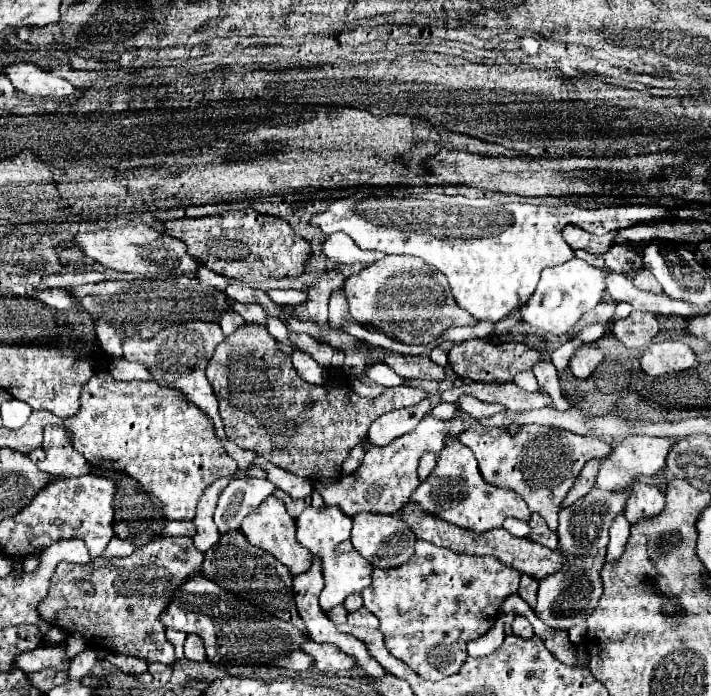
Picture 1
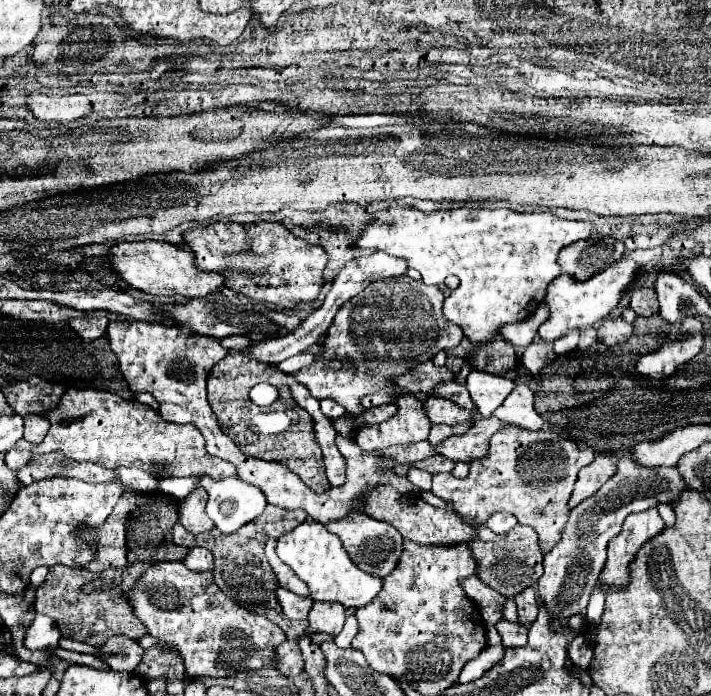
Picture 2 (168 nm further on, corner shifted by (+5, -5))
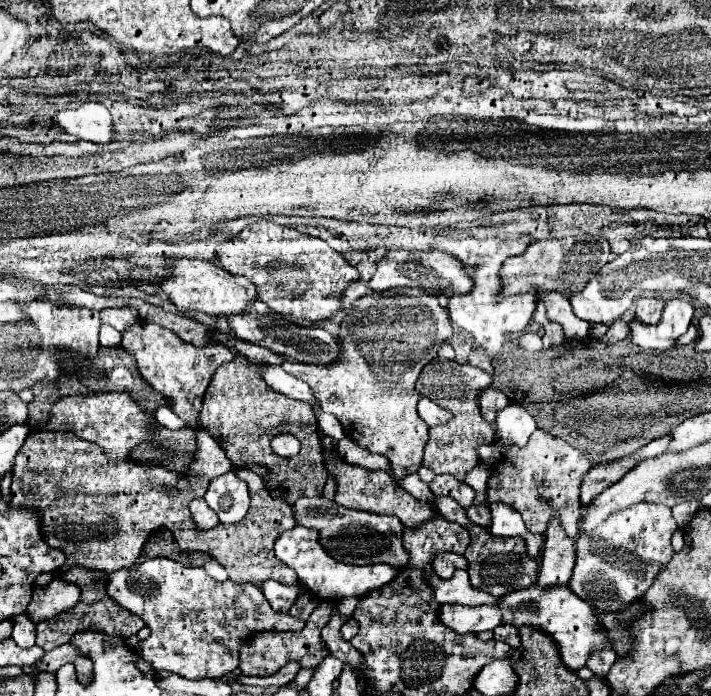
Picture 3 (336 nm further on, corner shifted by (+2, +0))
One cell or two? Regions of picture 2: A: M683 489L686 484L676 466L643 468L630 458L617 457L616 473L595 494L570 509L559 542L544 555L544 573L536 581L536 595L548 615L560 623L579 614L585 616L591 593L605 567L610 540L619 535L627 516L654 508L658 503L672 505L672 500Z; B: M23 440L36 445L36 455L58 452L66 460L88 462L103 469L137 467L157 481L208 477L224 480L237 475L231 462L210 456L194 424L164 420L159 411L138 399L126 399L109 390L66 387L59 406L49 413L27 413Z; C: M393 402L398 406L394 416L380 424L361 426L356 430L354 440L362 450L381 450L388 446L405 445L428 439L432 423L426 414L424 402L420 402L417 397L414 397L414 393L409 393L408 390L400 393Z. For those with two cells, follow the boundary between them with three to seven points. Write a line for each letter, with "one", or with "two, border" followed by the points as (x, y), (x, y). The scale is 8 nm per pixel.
A: one
B: two, border (46, 413), (50, 423), (49, 430), (36, 445)
C: one

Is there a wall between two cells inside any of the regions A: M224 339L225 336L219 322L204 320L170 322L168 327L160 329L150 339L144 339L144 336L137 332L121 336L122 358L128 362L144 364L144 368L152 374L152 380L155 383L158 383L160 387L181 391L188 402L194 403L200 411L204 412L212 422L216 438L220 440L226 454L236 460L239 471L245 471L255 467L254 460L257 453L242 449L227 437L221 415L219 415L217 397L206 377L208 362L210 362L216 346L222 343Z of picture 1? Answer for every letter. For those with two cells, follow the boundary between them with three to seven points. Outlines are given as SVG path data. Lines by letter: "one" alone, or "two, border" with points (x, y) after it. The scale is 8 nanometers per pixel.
A: one

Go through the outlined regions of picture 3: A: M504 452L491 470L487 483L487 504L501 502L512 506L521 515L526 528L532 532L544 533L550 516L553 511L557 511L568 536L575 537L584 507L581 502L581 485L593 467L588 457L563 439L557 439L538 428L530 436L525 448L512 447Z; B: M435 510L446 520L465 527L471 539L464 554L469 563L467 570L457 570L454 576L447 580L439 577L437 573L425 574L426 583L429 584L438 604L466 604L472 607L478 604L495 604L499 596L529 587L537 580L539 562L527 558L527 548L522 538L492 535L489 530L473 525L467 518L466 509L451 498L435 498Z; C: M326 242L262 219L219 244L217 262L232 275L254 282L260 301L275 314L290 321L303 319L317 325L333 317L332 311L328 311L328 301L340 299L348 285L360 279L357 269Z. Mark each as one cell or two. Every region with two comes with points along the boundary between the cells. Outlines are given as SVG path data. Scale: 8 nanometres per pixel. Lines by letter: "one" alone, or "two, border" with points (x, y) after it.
A: one
B: two, border (467, 570), (469, 584), (477, 590), (483, 590), (491, 594), (495, 599)
C: one

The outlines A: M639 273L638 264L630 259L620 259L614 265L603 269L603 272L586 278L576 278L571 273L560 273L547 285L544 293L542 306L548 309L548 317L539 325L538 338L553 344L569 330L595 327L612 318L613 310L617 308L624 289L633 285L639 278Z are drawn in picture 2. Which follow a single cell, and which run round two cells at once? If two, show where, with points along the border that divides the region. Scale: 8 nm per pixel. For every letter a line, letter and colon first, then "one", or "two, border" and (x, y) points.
A: one

